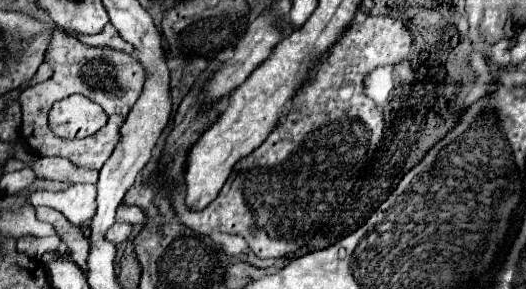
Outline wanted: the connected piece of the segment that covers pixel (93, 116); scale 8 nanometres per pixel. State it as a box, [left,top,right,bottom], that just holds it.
[51,95,107,139]

